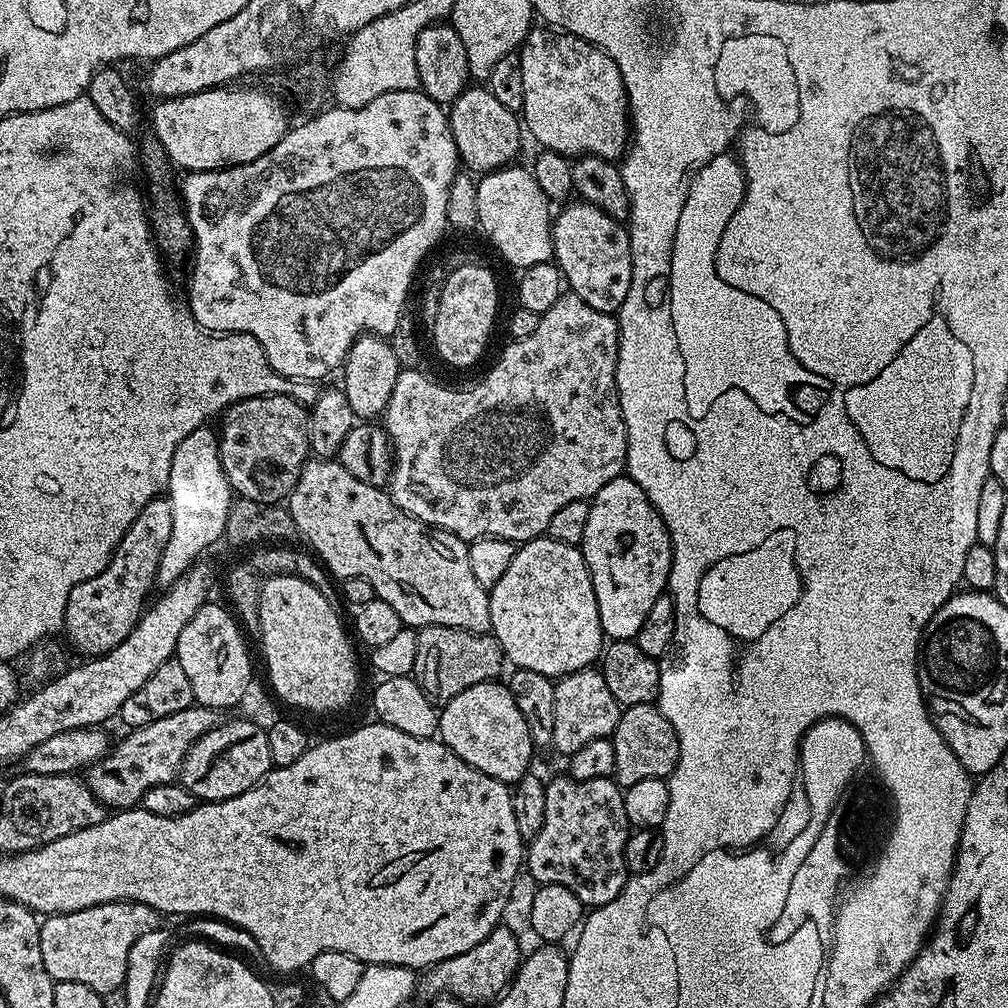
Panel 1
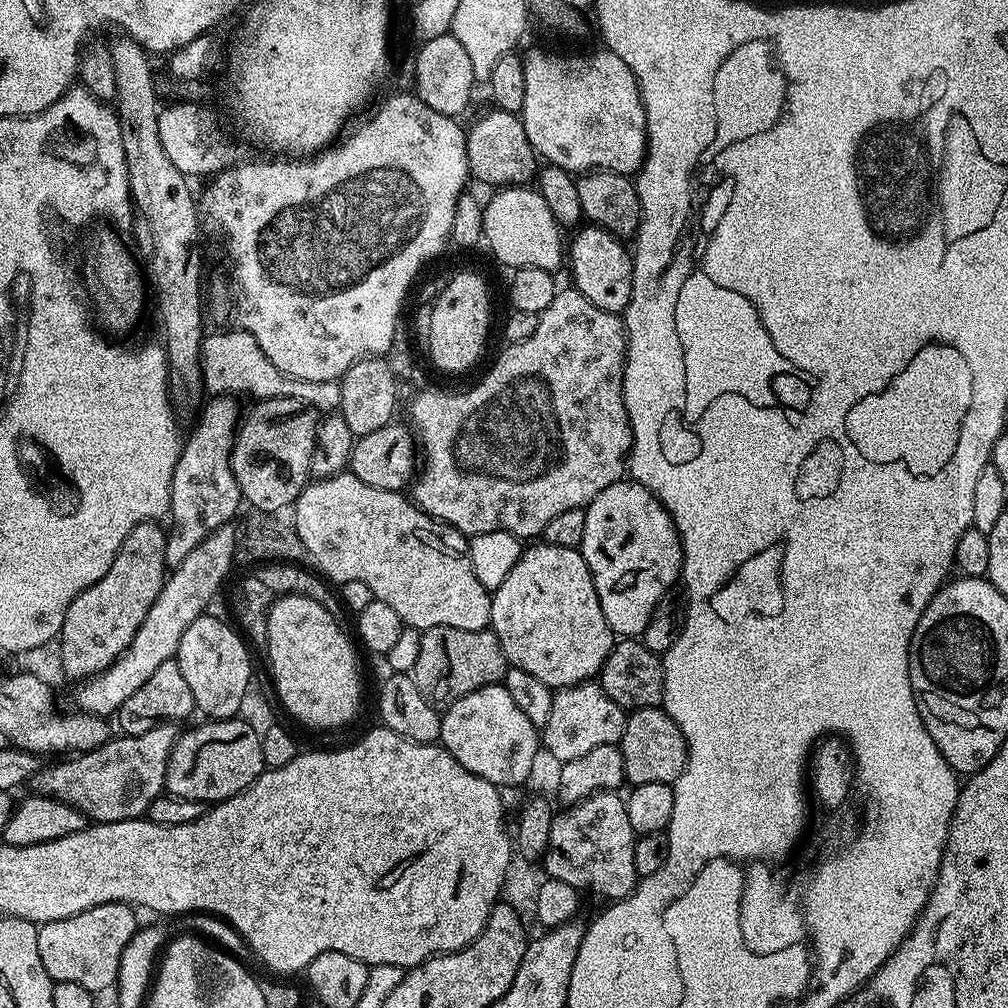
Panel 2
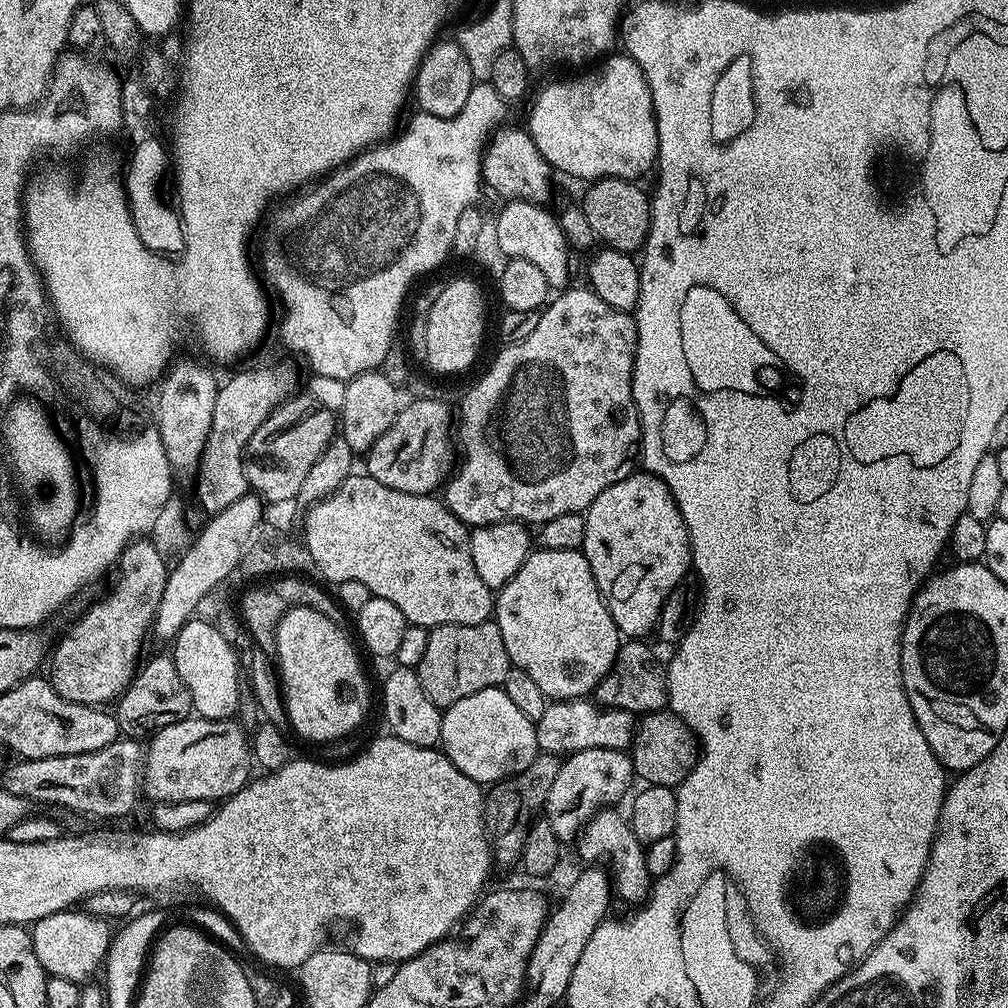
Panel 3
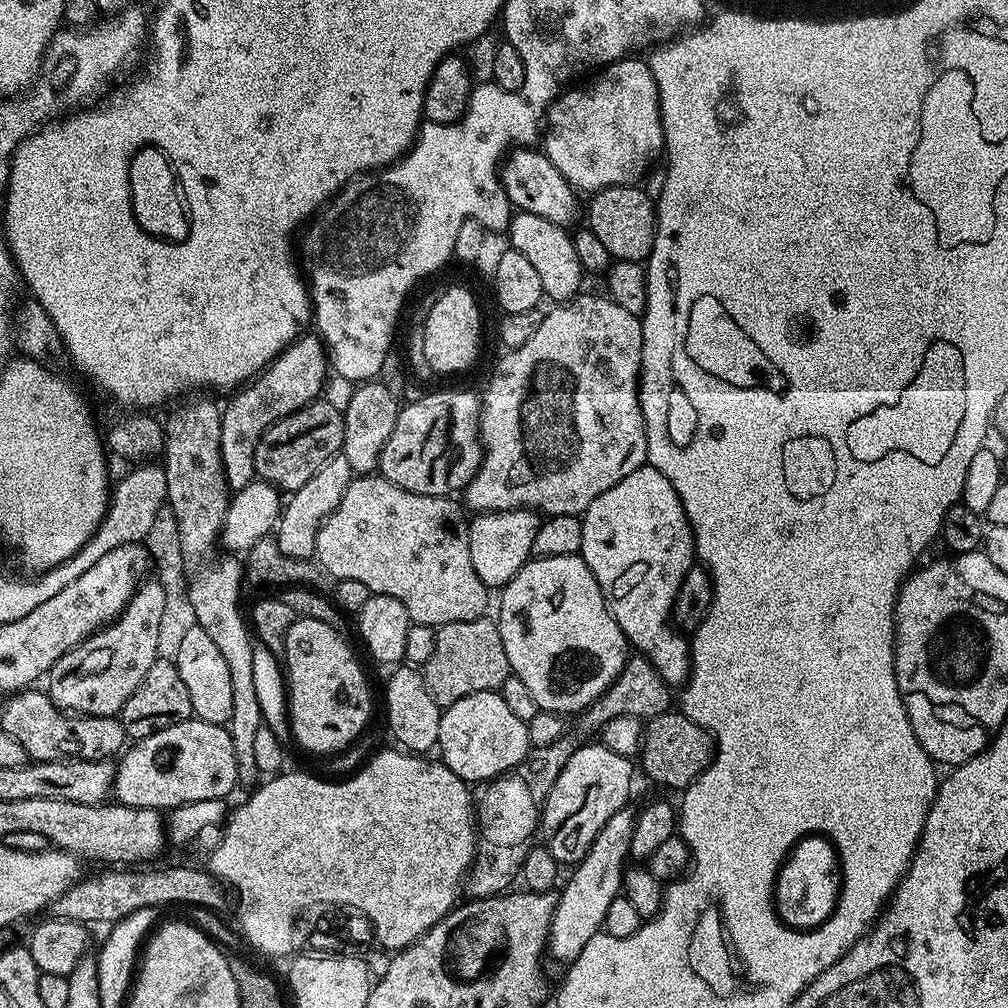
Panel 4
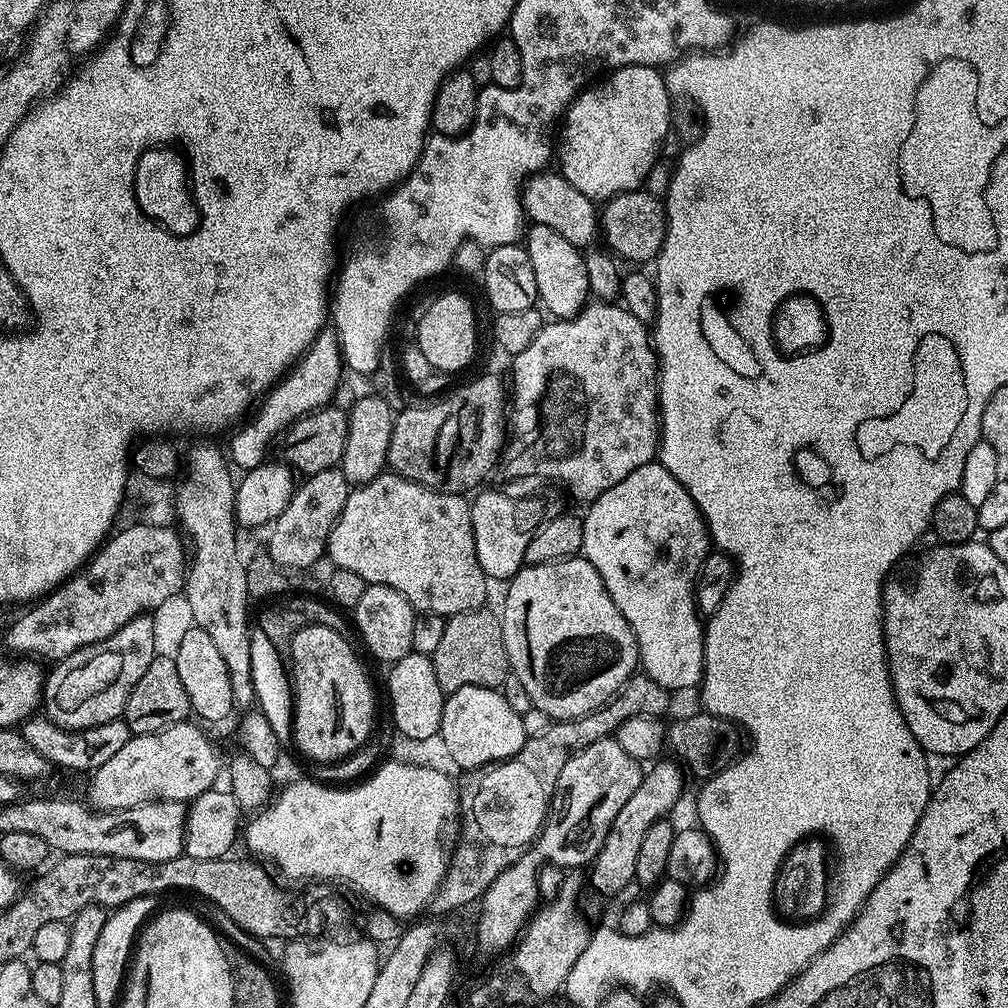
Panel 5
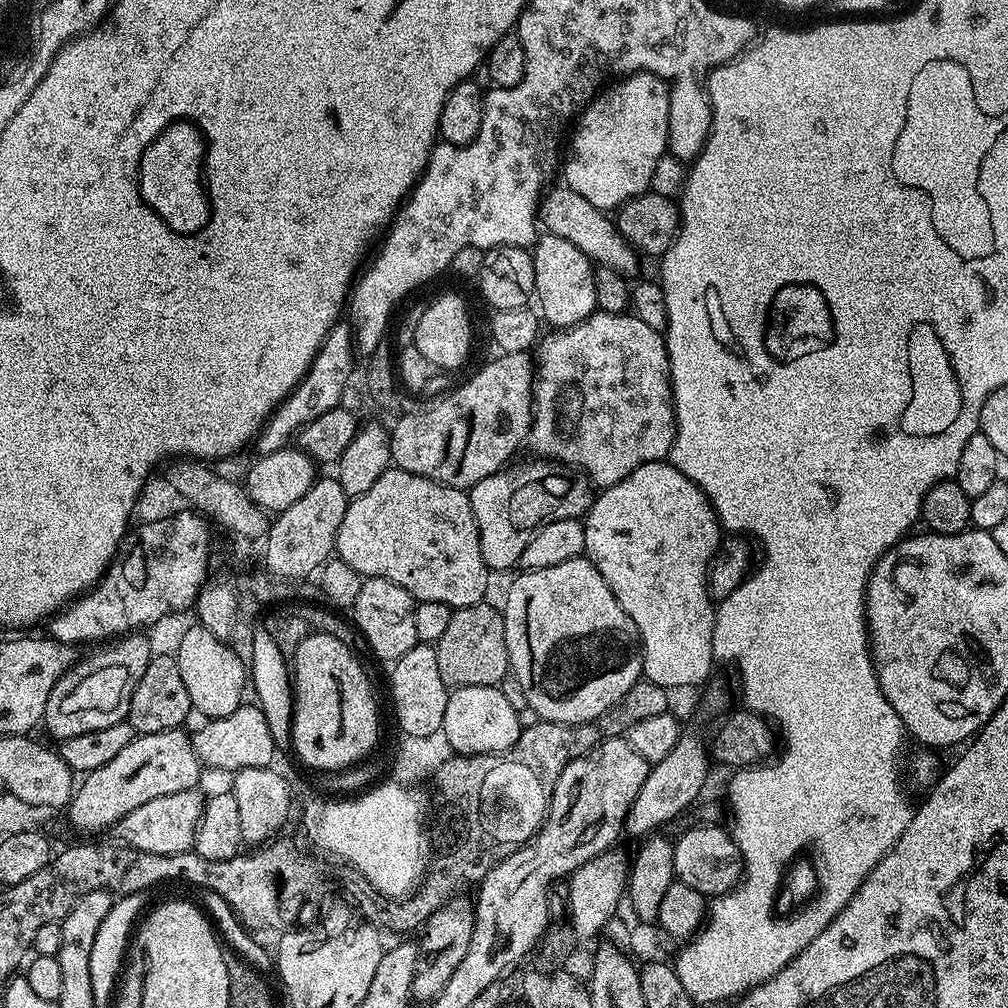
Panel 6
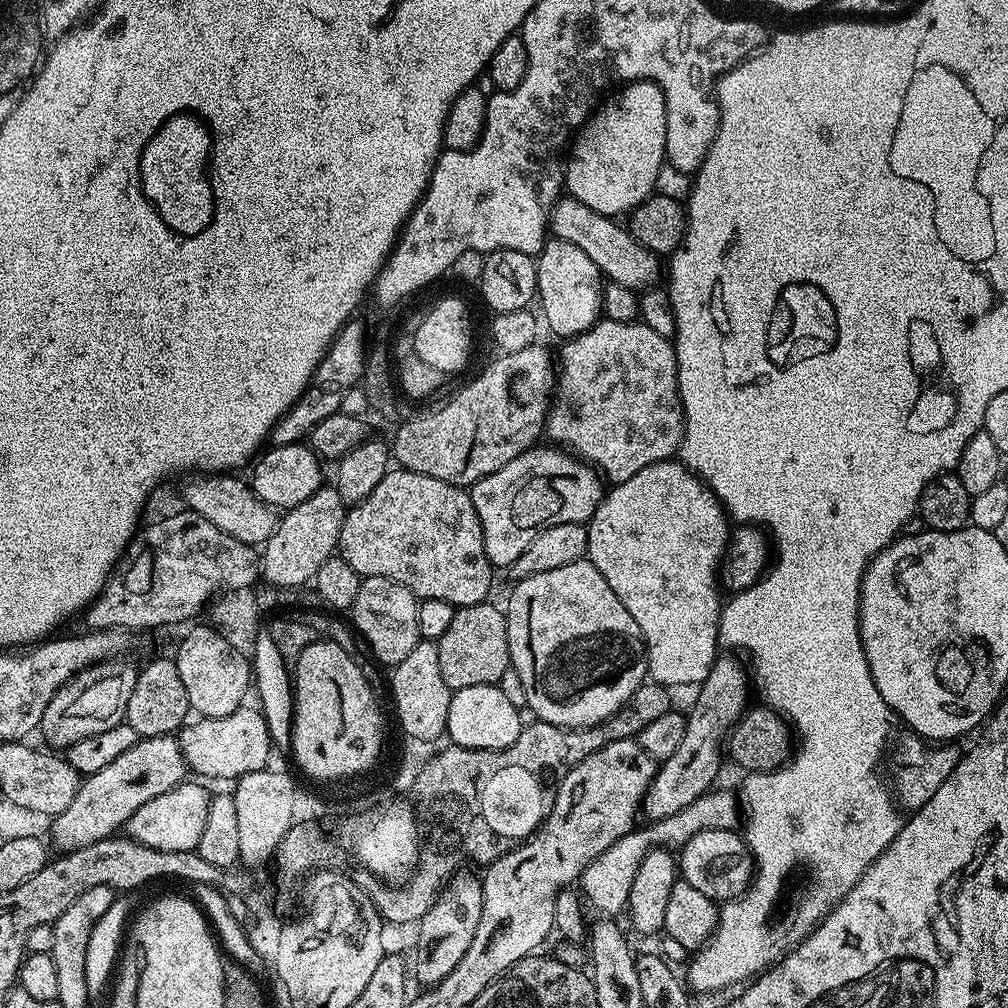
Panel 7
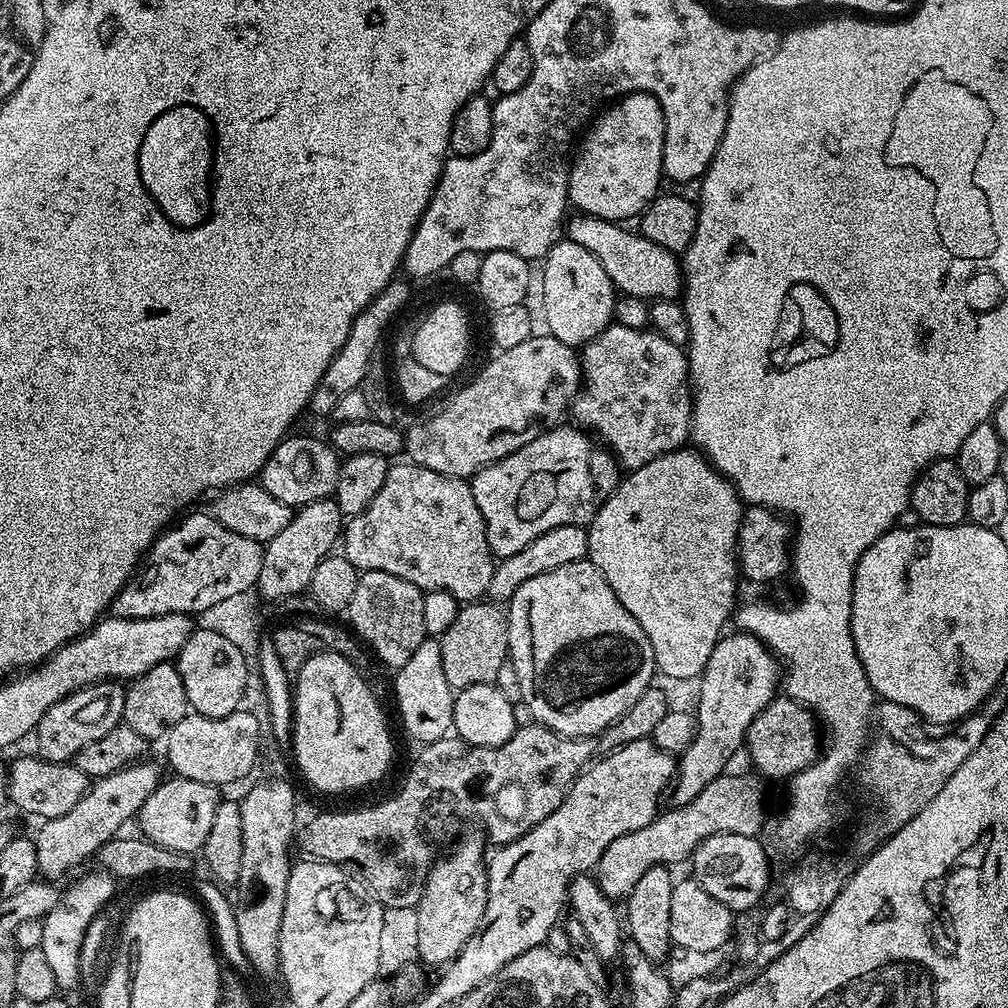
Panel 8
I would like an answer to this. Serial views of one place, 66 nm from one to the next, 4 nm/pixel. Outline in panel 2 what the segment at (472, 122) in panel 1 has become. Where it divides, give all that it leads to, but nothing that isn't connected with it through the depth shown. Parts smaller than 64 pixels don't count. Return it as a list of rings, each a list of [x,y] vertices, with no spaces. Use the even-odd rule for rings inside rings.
[[[493,107],[466,128],[468,170],[473,181],[495,186],[528,186],[538,172],[538,157],[530,138],[526,138],[523,119],[515,112]]]

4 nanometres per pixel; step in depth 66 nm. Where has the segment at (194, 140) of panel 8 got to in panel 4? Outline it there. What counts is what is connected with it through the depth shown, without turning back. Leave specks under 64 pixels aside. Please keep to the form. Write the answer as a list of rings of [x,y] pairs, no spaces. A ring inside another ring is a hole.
[[[151,146],[136,152],[130,162],[128,185],[132,199],[132,213],[136,215],[136,221],[142,231],[156,236],[159,240],[179,242],[187,238],[190,221],[178,191],[176,173],[168,163],[165,153]]]

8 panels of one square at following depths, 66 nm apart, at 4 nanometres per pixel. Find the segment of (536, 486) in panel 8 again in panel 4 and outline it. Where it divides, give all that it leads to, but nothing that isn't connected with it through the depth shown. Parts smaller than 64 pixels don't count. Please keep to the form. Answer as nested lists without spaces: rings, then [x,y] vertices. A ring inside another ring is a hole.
[[[515,508],[505,512],[482,512],[473,515],[468,521],[468,537],[470,538],[470,562],[478,578],[489,590],[503,589],[510,583],[514,574],[522,570],[522,566],[532,556],[534,534],[538,534],[541,521],[531,508]]]

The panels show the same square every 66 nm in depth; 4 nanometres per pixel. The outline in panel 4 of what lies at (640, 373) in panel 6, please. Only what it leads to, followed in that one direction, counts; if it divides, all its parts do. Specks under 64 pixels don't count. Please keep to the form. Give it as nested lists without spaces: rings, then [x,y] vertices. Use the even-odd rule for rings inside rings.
[[[577,294],[572,299],[557,303],[550,310],[547,309],[538,330],[534,330],[527,342],[517,348],[507,349],[503,353],[505,356],[497,362],[496,369],[488,380],[488,389],[482,392],[480,406],[480,442],[484,446],[484,457],[480,460],[480,468],[474,474],[474,478],[462,493],[462,500],[465,500],[463,503],[469,509],[472,507],[473,513],[531,508],[545,517],[580,516],[590,506],[590,502],[598,498],[598,494],[606,494],[606,490],[610,490],[610,486],[615,486],[617,482],[622,482],[626,474],[634,474],[634,470],[648,464],[644,408],[640,404],[641,317],[630,314],[630,310],[622,310],[622,306],[618,306],[607,295],[584,295]]]

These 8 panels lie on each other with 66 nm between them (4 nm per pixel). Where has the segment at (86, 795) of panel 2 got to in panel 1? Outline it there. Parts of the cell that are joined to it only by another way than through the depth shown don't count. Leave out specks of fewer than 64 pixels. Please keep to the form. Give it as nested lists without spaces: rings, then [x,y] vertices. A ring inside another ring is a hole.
[[[193,706],[178,710],[178,714],[169,714],[159,722],[150,722],[150,726],[131,729],[117,748],[115,745],[98,763],[87,769],[88,789],[105,809],[137,807],[143,801],[146,790],[173,783],[181,775],[190,746],[194,746],[202,734],[214,730],[221,722],[221,709]]]

